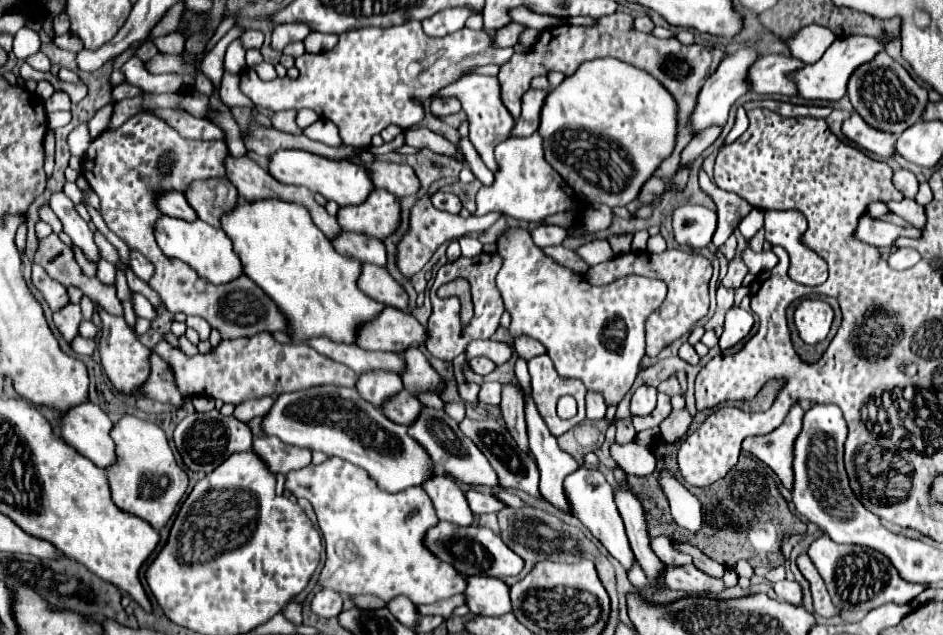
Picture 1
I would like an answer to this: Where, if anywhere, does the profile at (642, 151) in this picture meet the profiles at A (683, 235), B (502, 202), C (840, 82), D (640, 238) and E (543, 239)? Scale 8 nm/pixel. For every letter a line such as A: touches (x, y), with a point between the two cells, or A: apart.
A: apart
B: touches (557, 171)
C: apart
D: apart
E: apart

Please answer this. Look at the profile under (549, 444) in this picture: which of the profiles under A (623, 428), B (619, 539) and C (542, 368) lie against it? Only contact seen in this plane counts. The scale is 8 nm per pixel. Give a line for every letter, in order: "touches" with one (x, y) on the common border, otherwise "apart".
A: apart
B: touches (566, 492)
C: touches (542, 418)

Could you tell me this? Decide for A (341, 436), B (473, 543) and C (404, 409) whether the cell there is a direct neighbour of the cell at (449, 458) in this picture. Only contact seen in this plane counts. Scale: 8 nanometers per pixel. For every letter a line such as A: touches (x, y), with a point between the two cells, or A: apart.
A: touches (423, 446)
B: apart
C: touches (417, 417)

